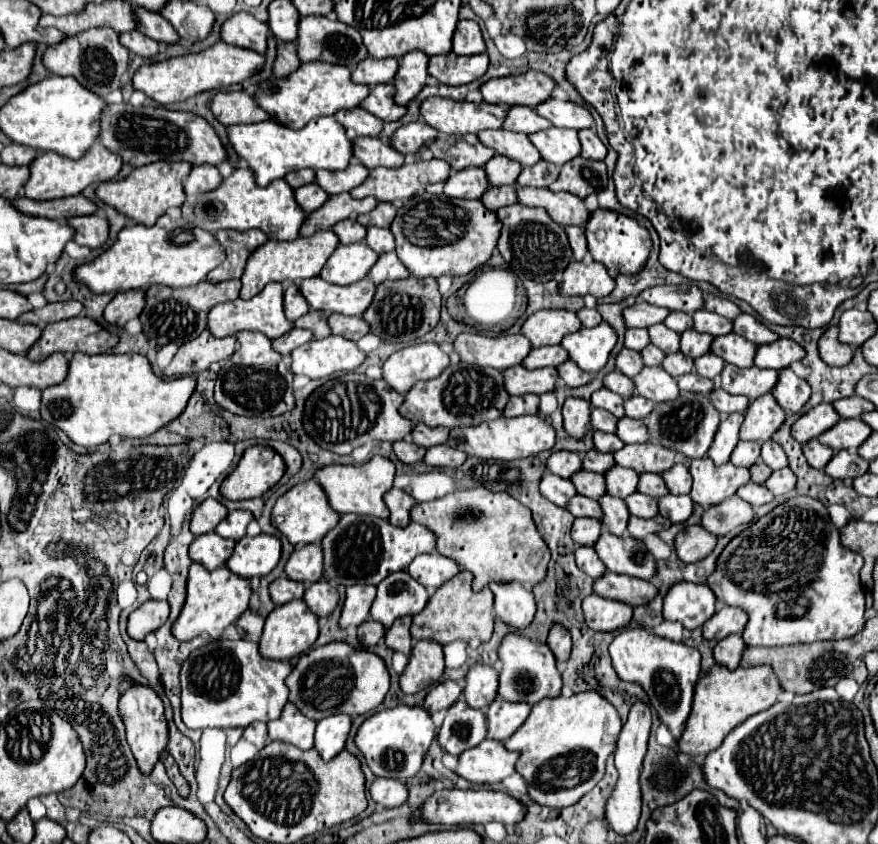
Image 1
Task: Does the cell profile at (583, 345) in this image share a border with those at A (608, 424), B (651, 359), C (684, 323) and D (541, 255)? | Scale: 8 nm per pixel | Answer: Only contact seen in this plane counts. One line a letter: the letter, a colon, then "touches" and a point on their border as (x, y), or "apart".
A: apart
B: apart
C: apart
D: apart

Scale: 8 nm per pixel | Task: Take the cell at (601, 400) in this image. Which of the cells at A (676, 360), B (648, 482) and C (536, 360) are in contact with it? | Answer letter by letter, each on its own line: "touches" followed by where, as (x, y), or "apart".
A: apart
B: apart
C: apart

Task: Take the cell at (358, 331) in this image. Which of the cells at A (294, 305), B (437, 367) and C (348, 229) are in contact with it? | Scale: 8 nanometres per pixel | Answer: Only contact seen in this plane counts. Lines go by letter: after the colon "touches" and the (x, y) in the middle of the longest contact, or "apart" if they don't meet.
A: apart
B: apart
C: apart

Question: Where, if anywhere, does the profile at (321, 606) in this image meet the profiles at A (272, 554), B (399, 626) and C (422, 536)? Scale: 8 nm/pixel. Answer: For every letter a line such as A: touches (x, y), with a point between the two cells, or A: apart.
A: apart
B: apart
C: touches (329, 581)

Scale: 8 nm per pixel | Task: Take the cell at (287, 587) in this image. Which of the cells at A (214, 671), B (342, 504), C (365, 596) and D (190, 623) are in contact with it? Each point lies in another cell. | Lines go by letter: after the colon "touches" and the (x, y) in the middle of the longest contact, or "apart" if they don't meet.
A: apart
B: apart
C: apart
D: apart

